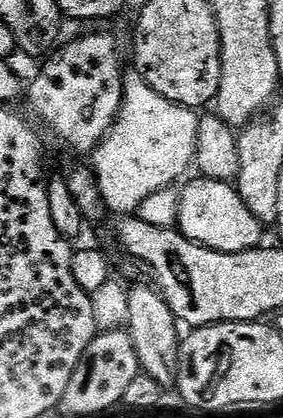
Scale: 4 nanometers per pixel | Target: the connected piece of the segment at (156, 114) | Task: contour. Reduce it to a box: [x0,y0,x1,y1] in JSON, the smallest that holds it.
[92,69,199,216]

